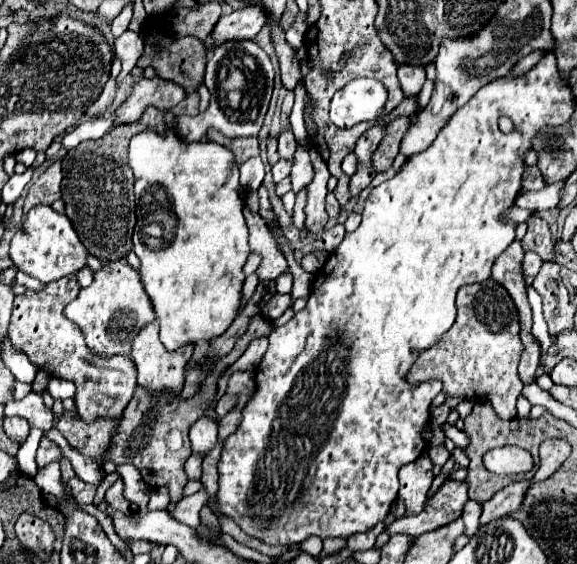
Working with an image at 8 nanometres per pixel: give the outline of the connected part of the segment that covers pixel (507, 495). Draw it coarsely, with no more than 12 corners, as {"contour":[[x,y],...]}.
{"contour":[[518,481],[486,501],[480,525],[510,515],[522,505],[530,481]]}

